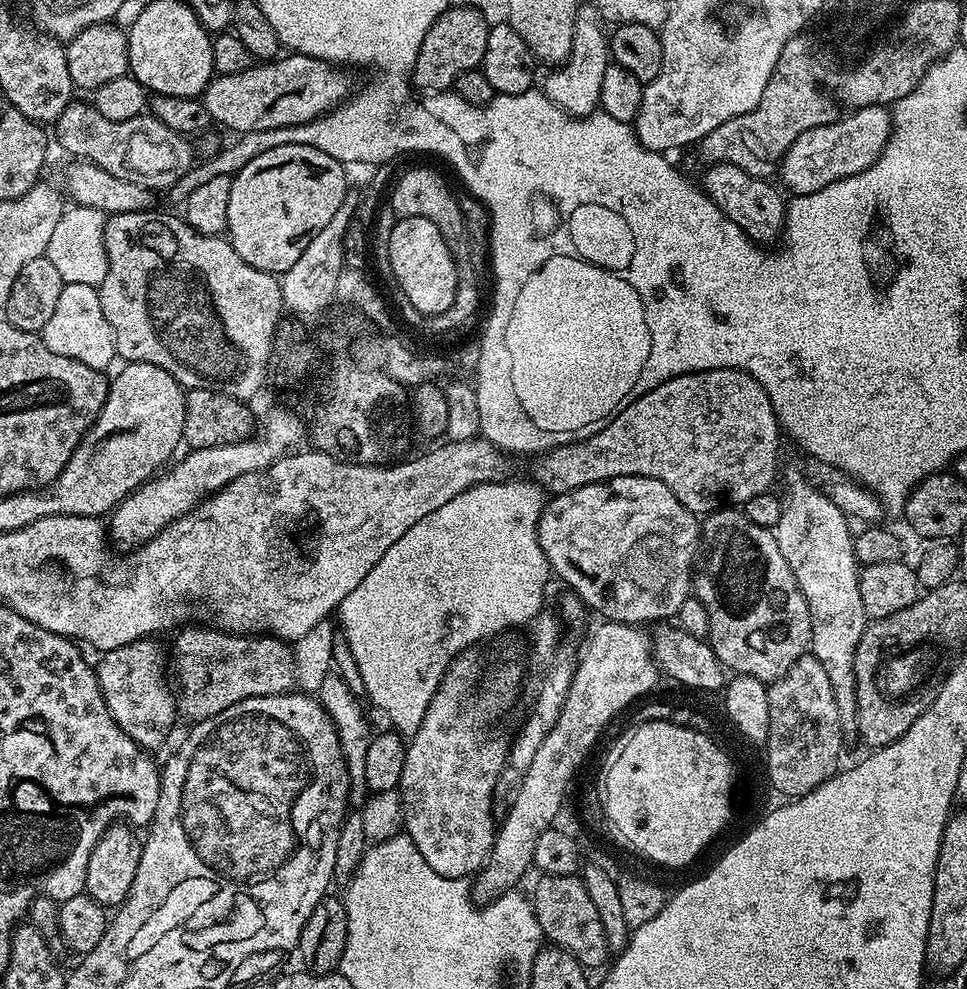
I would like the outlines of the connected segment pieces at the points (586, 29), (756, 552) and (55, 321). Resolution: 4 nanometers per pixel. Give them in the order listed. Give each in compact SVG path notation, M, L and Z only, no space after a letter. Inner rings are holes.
M577 15L572 49L567 60L553 67L549 71L552 73L542 84L542 90L547 96L569 116L589 116L591 112L597 111L602 90L602 74L606 74L610 63L608 36L600 29L601 21L595 15L592 16Z
M720 506L715 510L709 511L703 517L702 540L706 545L706 552L708 548L708 565L705 566L704 572L697 571L695 573L694 596L695 599L700 599L700 604L704 607L705 614L708 615L709 637L707 636L707 639L711 643L714 654L720 659L721 664L724 665L729 673L750 676L765 682L782 679L791 666L794 665L794 662L809 651L812 643L812 627L810 626L810 610L806 606L806 598L802 598L802 590L798 586L798 582L794 578L786 558L782 558L782 550L778 550L775 531L771 528L754 526L754 522L750 522L750 518L746 518L739 507Z
M65 284L54 314L50 317L50 322L46 322L42 339L44 345L54 354L74 358L91 368L108 370L112 360L117 359L114 326L110 326L110 322L106 322L106 314L102 314L102 302L97 286Z

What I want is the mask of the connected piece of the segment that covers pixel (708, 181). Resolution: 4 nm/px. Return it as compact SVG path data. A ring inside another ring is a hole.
M716 162L708 167L712 168L708 168L704 172L702 191L705 196L713 200L718 206L718 210L725 212L730 218L730 222L739 226L757 244L768 246L771 245L771 240L779 241L784 230L785 193L775 183L772 185L771 179L752 176L746 170L733 164Z

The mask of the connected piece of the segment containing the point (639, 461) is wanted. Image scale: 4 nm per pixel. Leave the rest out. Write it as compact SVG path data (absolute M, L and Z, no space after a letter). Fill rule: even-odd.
M733 368L688 372L684 376L670 378L666 382L662 382L654 390L650 390L634 402L630 402L630 406L617 412L616 417L598 434L585 440L578 440L575 444L564 444L561 448L553 448L550 452L537 455L535 457L536 465L533 466L530 476L541 488L554 494L569 492L587 484L597 484L619 476L649 476L650 478L658 478L658 482L666 482L666 486L670 486L670 494L674 494L674 498L678 498L678 502L682 502L684 508L689 508L691 512L697 514L704 514L725 502L742 506L750 498L754 498L754 494L762 494L773 487L772 483L776 480L776 459L780 456L780 436L782 437L782 429L776 422L776 415L770 406L770 398L766 394L766 390L762 390L762 386L749 372Z

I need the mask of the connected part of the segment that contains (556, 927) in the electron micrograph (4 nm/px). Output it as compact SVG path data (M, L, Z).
M541 875L539 879L536 889L532 894L530 893L530 901L543 935L548 940L552 939L549 941L555 947L564 948L570 954L574 954L574 958L585 970L600 967L603 969L610 960L606 930L602 926L598 906L594 906L594 901L591 900L583 879L579 875Z

